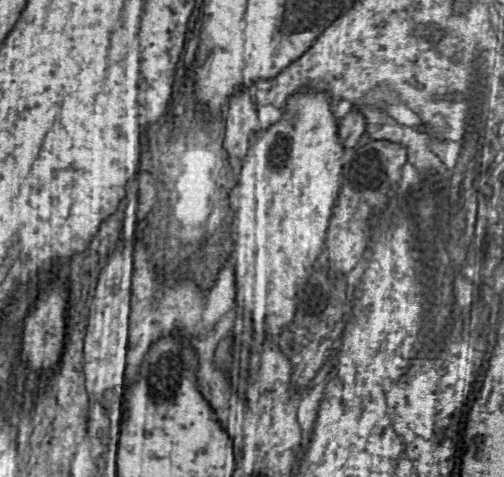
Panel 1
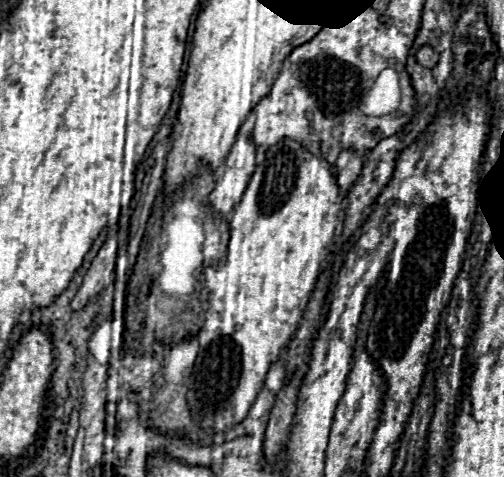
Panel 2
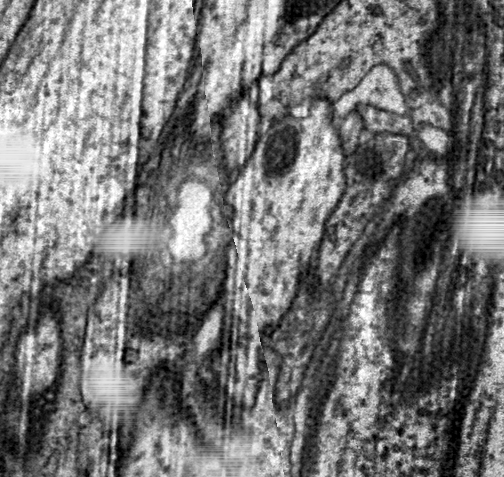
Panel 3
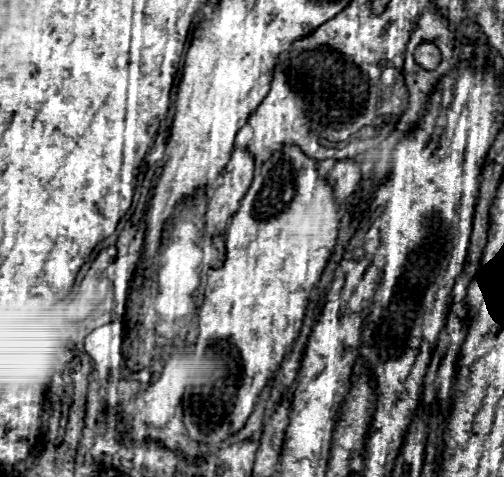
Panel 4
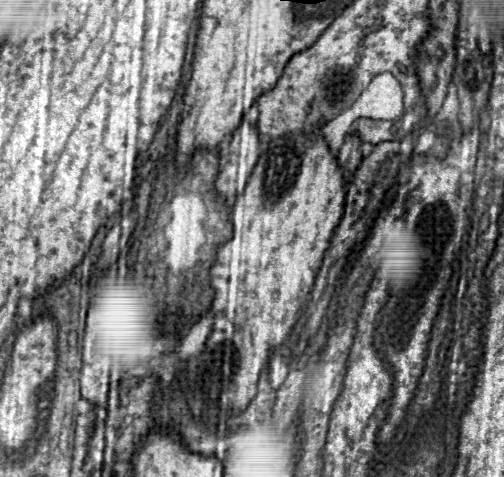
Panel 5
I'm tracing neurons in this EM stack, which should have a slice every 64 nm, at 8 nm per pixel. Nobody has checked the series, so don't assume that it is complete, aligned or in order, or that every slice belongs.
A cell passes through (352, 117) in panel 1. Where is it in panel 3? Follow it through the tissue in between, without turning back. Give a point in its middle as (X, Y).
(352, 128)

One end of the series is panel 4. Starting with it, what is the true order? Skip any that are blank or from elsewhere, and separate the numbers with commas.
4, 2, 5, 3, 1

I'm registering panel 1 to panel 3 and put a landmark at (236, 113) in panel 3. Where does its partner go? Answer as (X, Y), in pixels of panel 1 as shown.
(234, 124)

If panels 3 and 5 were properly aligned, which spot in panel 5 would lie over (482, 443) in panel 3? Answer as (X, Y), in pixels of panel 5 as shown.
(484, 454)

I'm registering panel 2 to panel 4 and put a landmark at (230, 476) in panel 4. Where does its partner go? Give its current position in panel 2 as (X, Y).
(230, 476)

